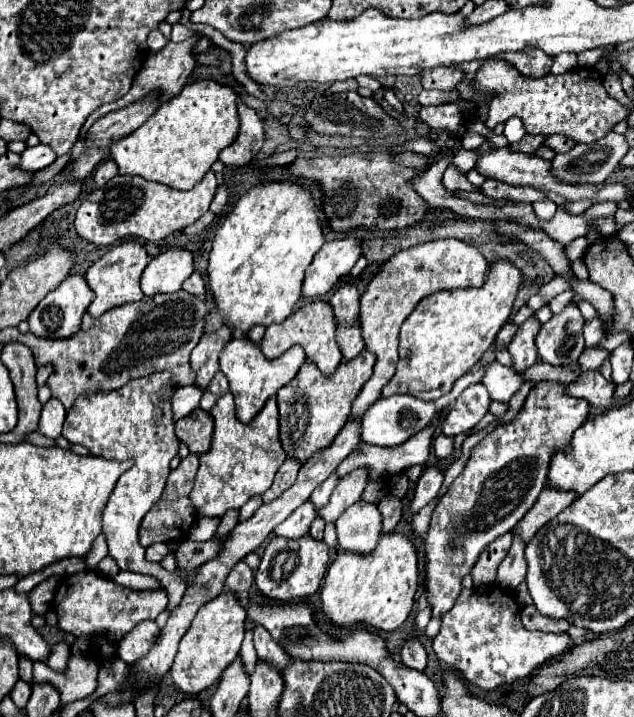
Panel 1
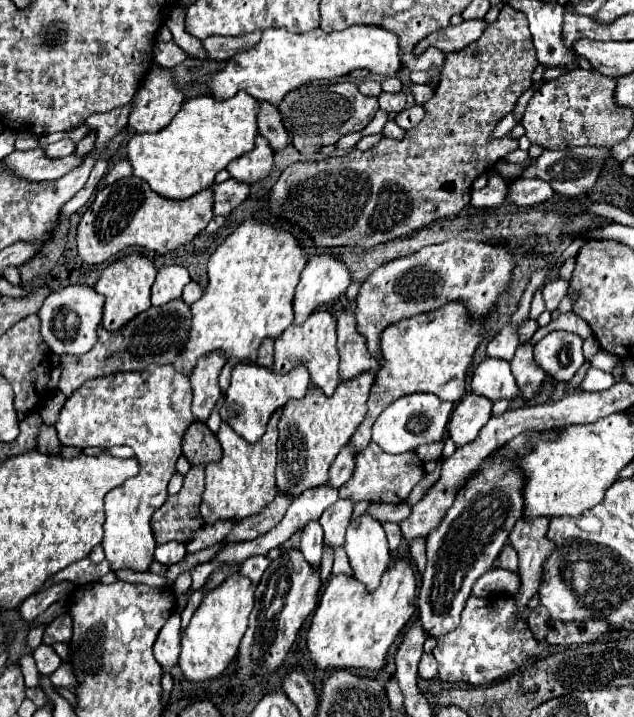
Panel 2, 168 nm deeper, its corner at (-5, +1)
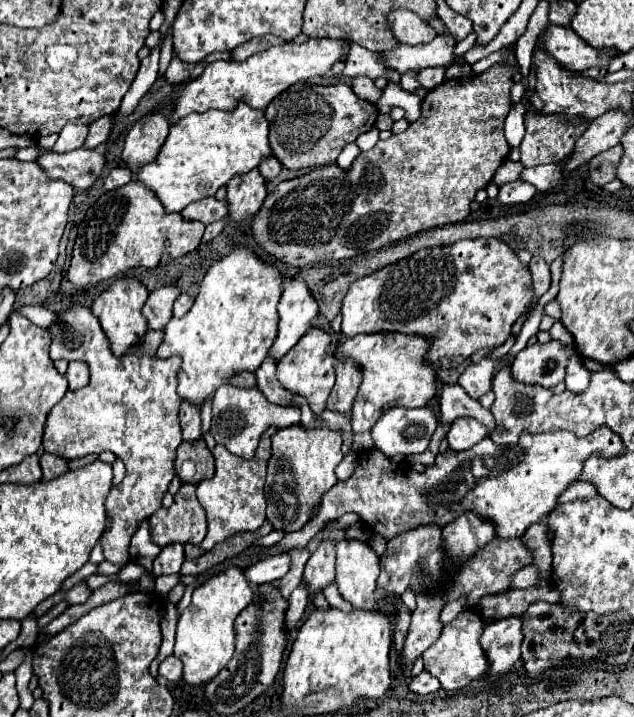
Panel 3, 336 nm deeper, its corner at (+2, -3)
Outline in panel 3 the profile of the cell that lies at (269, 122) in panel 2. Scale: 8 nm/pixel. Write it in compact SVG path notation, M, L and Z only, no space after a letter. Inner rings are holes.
M269 155L269 157L267 157L267 159L263 159L261 163L263 163L263 165L259 165L261 175L263 175L267 181L275 179L275 177L277 177L277 173L279 173L279 169L281 169L281 161L277 161L277 157L275 157L275 155Z

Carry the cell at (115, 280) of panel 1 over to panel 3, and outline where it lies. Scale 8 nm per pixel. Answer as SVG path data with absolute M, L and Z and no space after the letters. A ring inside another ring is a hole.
M123 277L123 279L117 279L113 281L105 291L101 291L95 301L93 301L93 315L99 317L101 321L101 327L103 327L103 333L107 335L109 339L109 347L111 351L121 357L127 353L129 347L137 345L141 341L141 337L145 335L145 329L147 329L147 323L145 323L145 317L141 313L141 307L147 299L149 291L145 289L145 285L135 279L135 277Z

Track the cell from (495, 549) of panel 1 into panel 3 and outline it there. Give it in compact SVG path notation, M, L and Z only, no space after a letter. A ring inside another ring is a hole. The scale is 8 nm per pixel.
M527 565L511 575L511 583L513 583L513 587L525 589L525 587L533 587L537 583L537 577L539 577L537 569L533 565Z

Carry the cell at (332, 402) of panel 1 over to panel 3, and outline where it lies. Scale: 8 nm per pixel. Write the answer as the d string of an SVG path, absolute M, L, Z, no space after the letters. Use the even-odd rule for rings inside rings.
M291 425L277 429L271 437L273 449L267 467L265 481L265 497L267 497L267 519L275 529L283 529L285 533L301 529L311 519L311 509L323 493L327 493L335 483L335 467L341 463L341 433L315 427L307 429L303 425Z

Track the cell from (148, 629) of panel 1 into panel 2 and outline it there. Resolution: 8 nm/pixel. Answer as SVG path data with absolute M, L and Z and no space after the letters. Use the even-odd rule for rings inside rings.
M174 613L154 643L154 657L164 669L174 669L178 665L180 649L180 613Z

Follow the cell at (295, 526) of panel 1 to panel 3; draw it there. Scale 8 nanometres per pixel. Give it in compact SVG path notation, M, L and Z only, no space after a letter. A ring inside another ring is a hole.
M305 581L299 583L299 587L291 593L289 597L289 609L287 609L287 621L289 621L289 631L297 627L297 623L303 617L303 611L309 603L309 585Z

